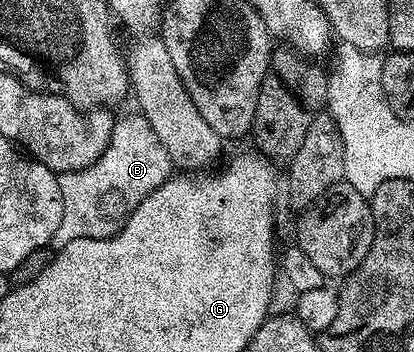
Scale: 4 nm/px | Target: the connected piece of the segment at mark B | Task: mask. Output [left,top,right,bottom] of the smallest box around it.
[54,113,174,247]

